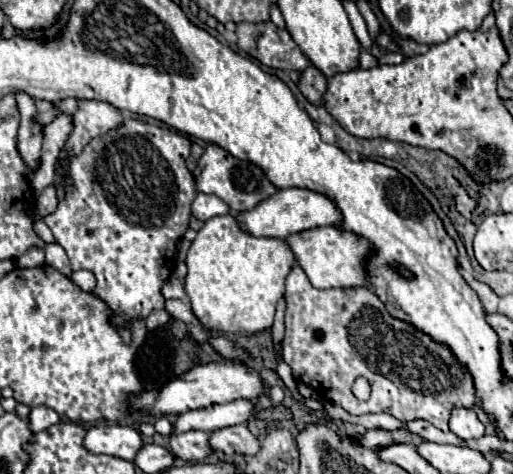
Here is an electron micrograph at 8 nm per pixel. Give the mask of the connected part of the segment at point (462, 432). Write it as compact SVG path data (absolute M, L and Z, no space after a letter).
M456 408L450 418L450 430L462 440L472 440L484 434L484 424L468 408Z

